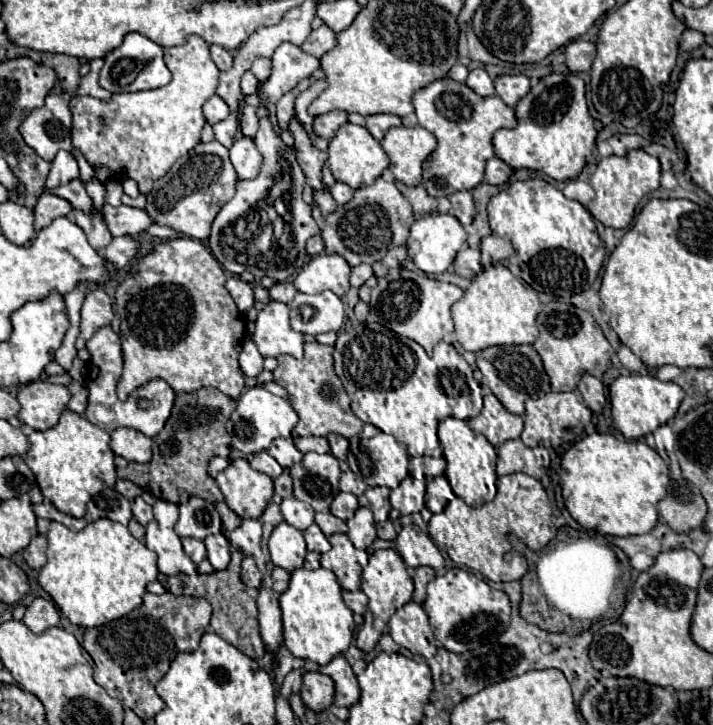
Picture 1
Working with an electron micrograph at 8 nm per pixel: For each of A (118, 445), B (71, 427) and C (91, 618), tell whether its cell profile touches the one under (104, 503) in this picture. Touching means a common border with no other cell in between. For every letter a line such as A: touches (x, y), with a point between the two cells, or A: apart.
A: apart
B: touches (93, 496)
C: touches (109, 519)

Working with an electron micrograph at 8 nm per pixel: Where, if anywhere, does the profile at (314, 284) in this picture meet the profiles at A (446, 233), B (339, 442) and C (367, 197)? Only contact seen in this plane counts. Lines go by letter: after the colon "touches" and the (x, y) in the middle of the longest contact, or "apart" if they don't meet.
A: apart
B: apart
C: touches (340, 255)

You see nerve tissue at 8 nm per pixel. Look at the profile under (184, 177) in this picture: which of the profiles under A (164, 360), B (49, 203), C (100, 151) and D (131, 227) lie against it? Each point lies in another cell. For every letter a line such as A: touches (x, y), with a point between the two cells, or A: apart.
A: touches (194, 238)
B: apart
C: touches (171, 167)
D: touches (150, 214)

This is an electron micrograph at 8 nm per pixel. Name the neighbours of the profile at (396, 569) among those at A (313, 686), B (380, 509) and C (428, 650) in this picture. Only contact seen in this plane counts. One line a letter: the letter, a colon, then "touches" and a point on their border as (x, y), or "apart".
A: apart
B: apart
C: touches (395, 611)

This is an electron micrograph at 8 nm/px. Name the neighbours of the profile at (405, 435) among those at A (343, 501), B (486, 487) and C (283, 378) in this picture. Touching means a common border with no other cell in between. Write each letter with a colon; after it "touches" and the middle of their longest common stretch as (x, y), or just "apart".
A: apart
B: touches (437, 430)
C: touches (344, 387)

